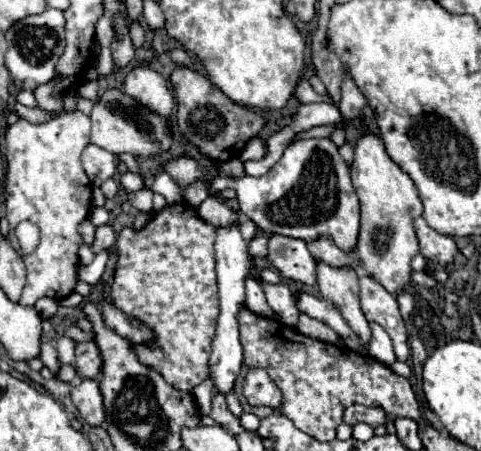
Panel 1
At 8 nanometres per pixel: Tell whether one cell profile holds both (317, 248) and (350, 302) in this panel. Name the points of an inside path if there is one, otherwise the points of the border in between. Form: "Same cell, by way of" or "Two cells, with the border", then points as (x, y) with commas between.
Two cells, with the border (317, 262), (328, 263), (328, 265), (332, 267), (350, 266), (353, 267), (355, 270), (359, 271)

